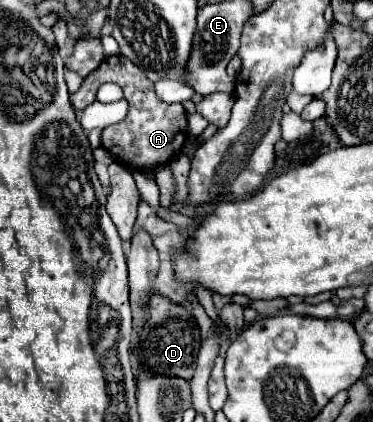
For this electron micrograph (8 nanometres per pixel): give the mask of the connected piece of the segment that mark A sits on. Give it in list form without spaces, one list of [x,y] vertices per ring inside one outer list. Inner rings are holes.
[[[124,56],[106,58],[100,64],[98,70],[94,70],[88,78],[84,78],[80,90],[70,96],[72,104],[76,108],[86,108],[88,104],[92,104],[96,100],[98,88],[104,82],[114,82],[124,90],[124,98],[128,100],[130,110],[128,110],[128,116],[122,122],[102,130],[102,146],[112,154],[112,158],[120,166],[126,166],[126,168],[132,168],[132,170],[156,172],[158,168],[170,164],[180,154],[180,150],[184,148],[184,142],[190,136],[186,112],[184,112],[182,104],[162,102],[154,92],[152,80],[148,80],[144,76],[144,72],[140,72],[140,68],[136,68]]]

